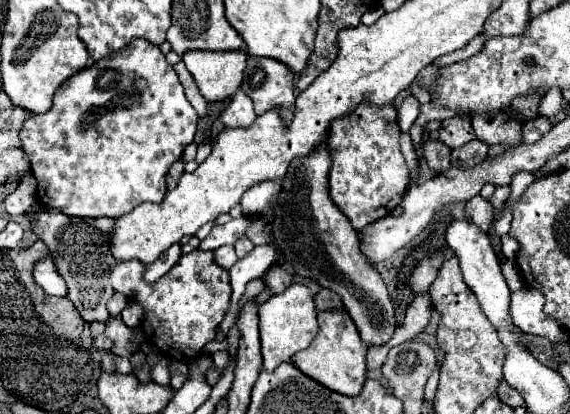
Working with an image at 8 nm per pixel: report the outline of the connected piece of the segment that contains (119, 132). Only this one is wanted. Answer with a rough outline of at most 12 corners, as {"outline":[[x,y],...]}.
{"outline":[[155,44],[21,128],[37,204],[161,202],[199,116]]}

